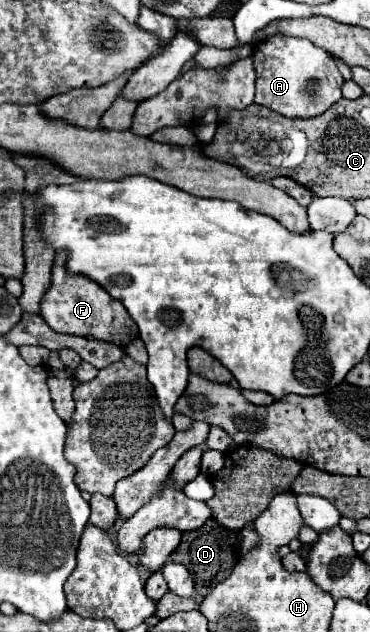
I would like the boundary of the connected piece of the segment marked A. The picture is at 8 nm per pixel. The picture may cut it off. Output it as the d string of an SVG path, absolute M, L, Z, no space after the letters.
M283 35L269 37L255 45L253 59L257 71L255 103L269 107L283 117L317 117L341 99L343 77L335 59L305 39Z

